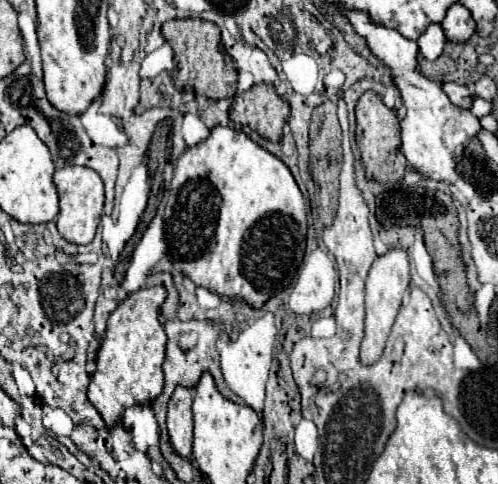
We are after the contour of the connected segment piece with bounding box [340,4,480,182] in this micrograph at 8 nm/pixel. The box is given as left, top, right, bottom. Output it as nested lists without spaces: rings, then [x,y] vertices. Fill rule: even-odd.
[[[340,4],[340,12],[348,18],[352,28],[358,36],[362,36],[368,44],[368,50],[388,68],[392,70],[392,80],[396,88],[400,90],[402,104],[406,108],[406,114],[400,118],[402,128],[402,152],[410,166],[420,170],[424,176],[434,180],[446,180],[456,182],[456,154],[460,152],[466,138],[474,136],[480,130],[478,118],[470,114],[470,110],[454,106],[448,96],[442,92],[442,88],[426,78],[420,72],[420,66],[416,62],[418,56],[418,44],[414,40],[406,40],[400,32],[394,28],[386,28],[370,18],[364,10],[348,10]]]

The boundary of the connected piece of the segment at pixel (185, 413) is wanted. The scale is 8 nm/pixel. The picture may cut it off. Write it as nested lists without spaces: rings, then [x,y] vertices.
[[[176,388],[168,404],[166,426],[168,426],[170,446],[182,458],[192,456],[192,400],[194,400],[194,390]]]

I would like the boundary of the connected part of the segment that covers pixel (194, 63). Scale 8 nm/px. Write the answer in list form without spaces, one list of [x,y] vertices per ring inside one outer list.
[[[170,20],[162,26],[162,36],[174,50],[176,74],[174,84],[184,90],[192,90],[198,96],[206,96],[212,100],[234,98],[236,94],[236,70],[222,52],[220,30],[216,24],[206,20]]]

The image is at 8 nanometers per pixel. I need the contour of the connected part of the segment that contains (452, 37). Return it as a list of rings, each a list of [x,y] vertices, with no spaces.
[[[452,4],[446,12],[446,18],[442,20],[442,30],[446,34],[446,40],[450,42],[466,42],[474,34],[474,20],[466,8],[460,4]]]

